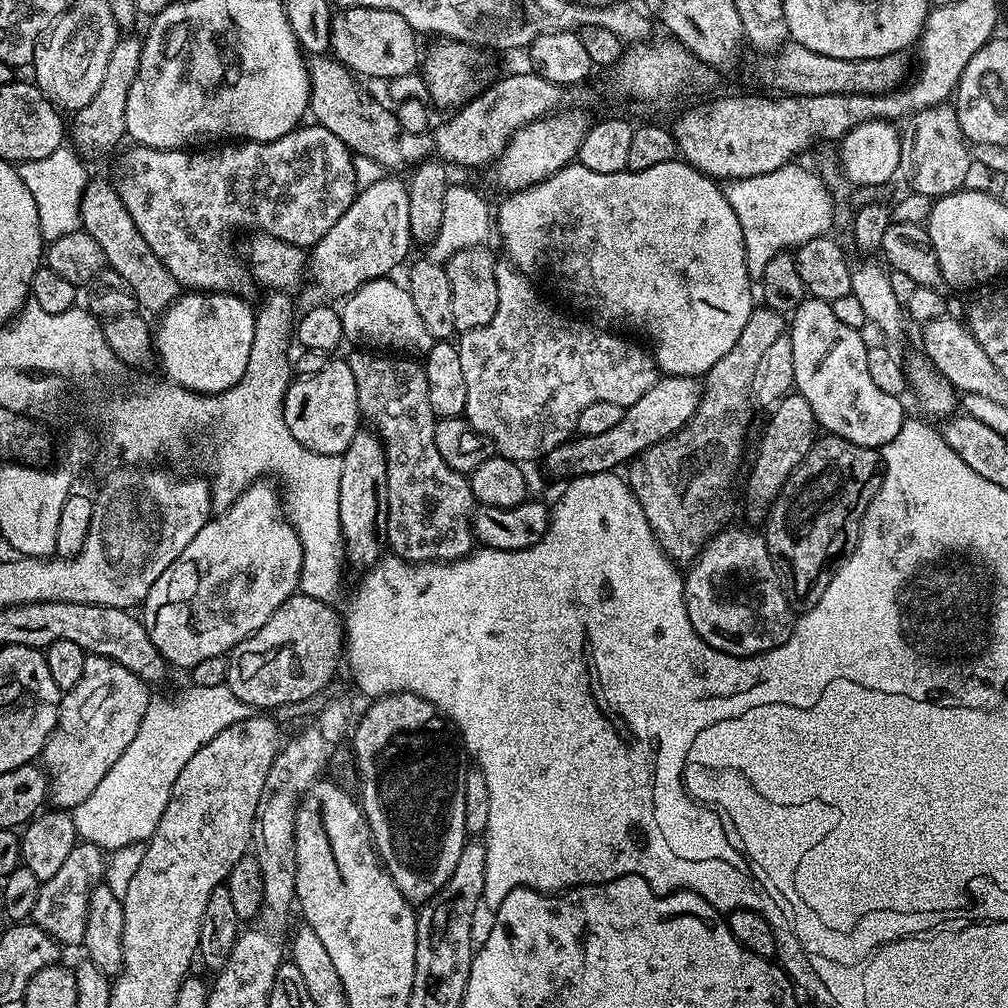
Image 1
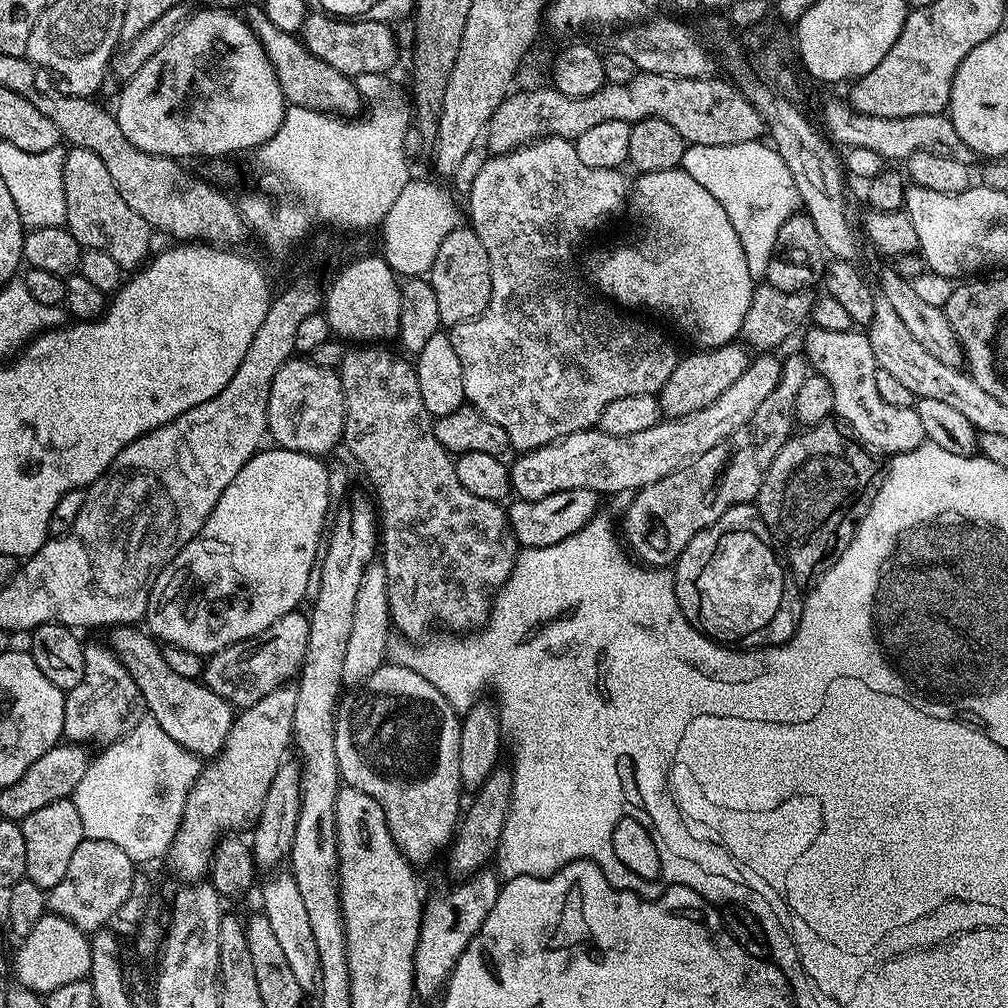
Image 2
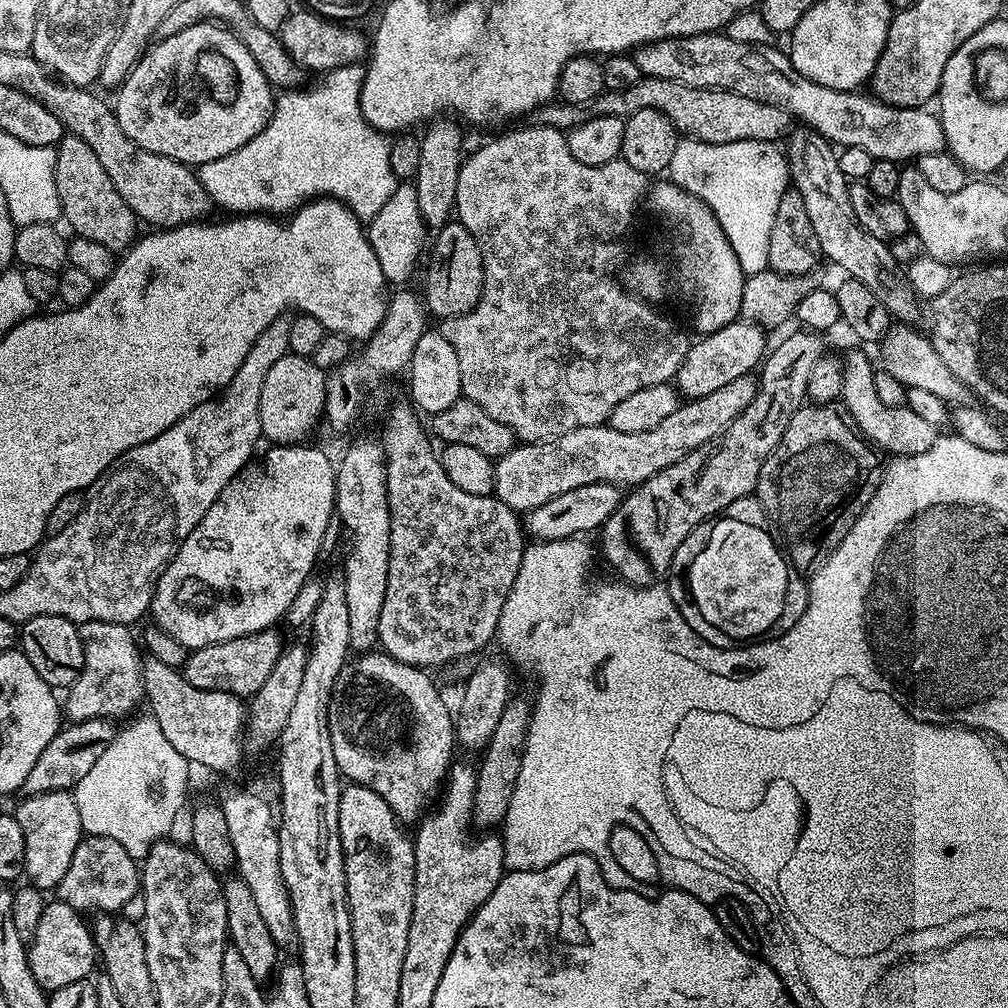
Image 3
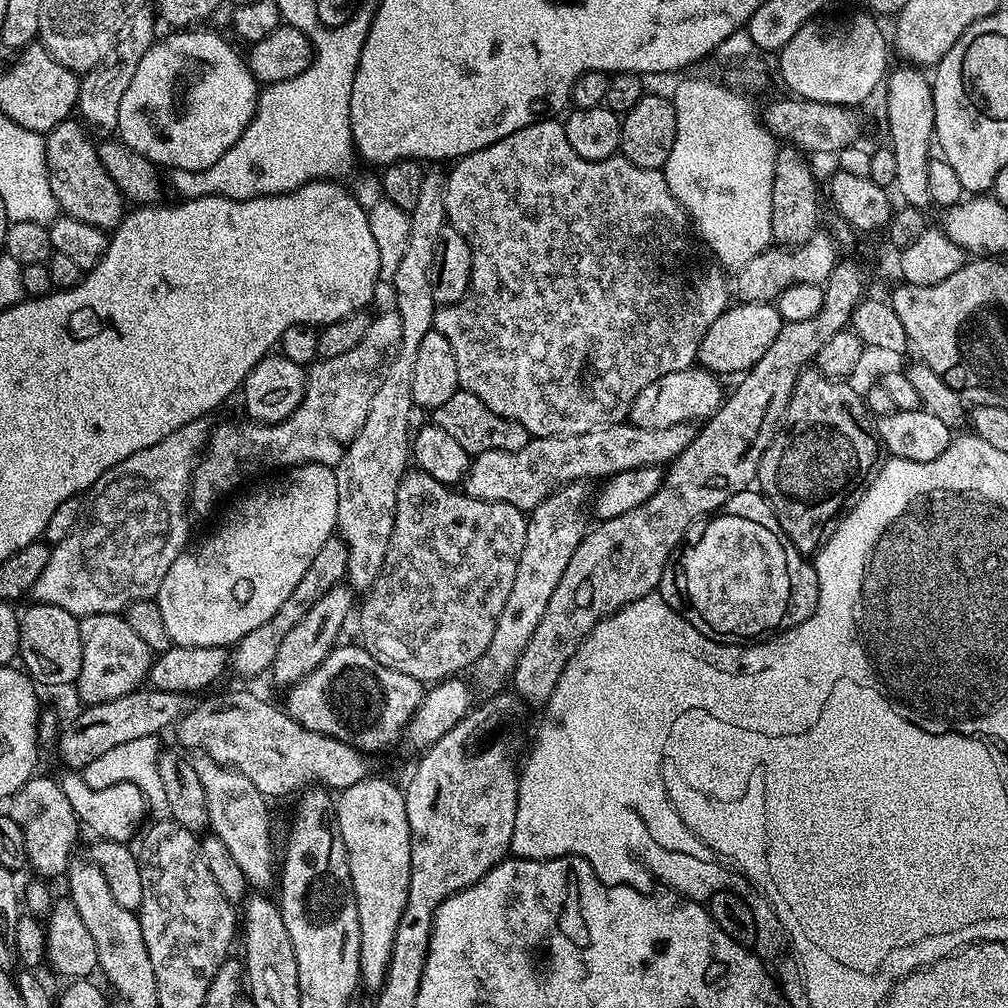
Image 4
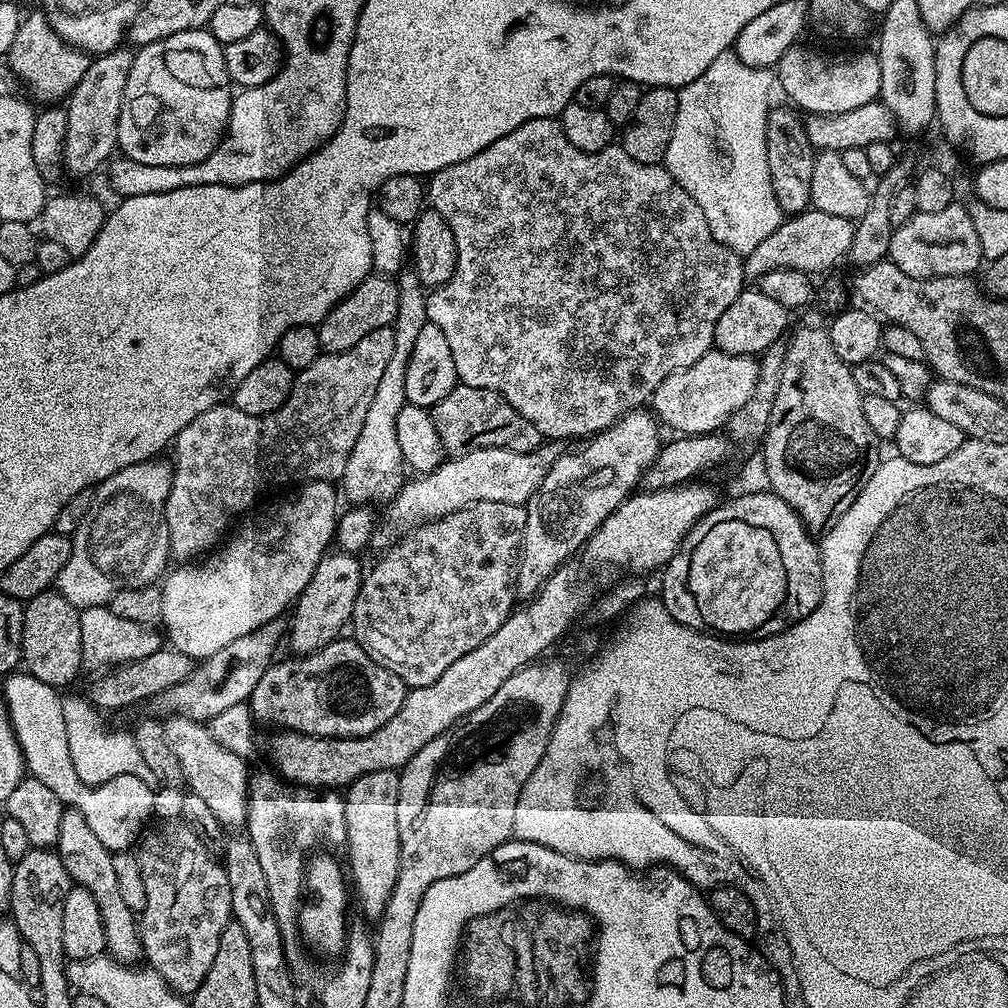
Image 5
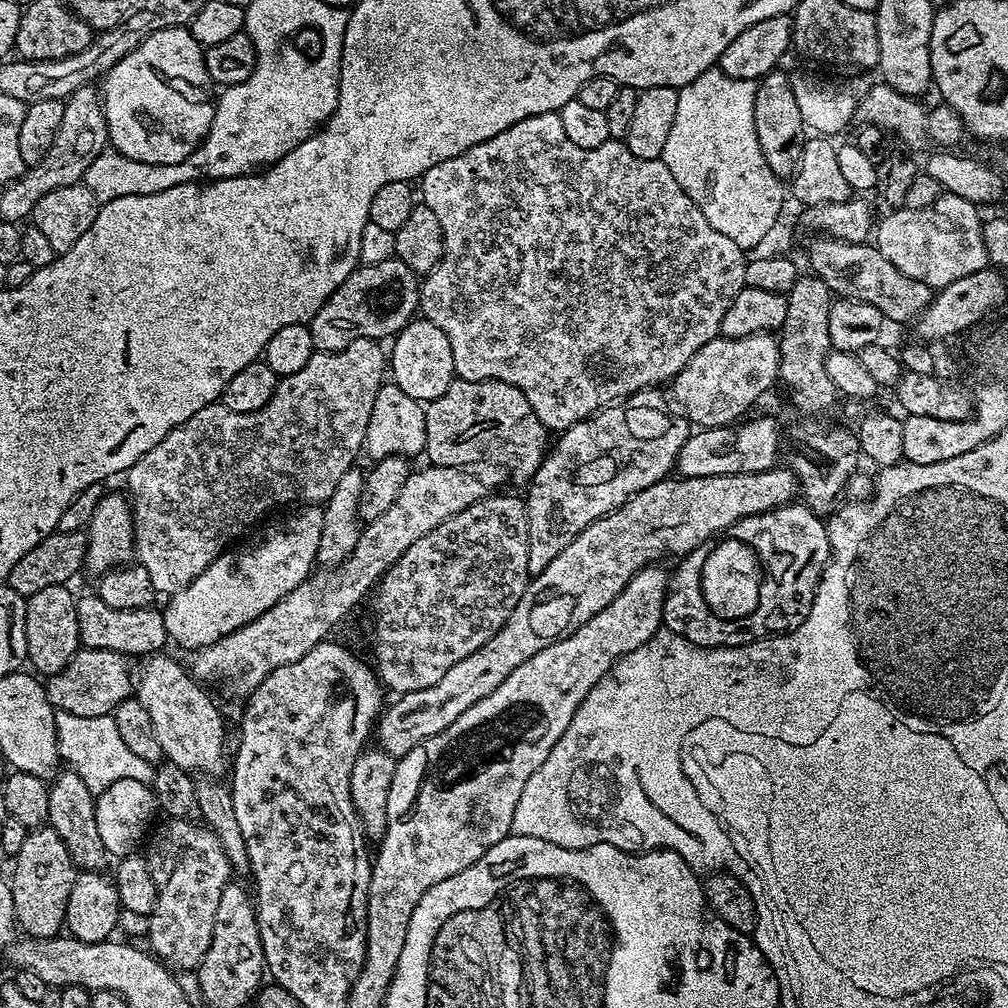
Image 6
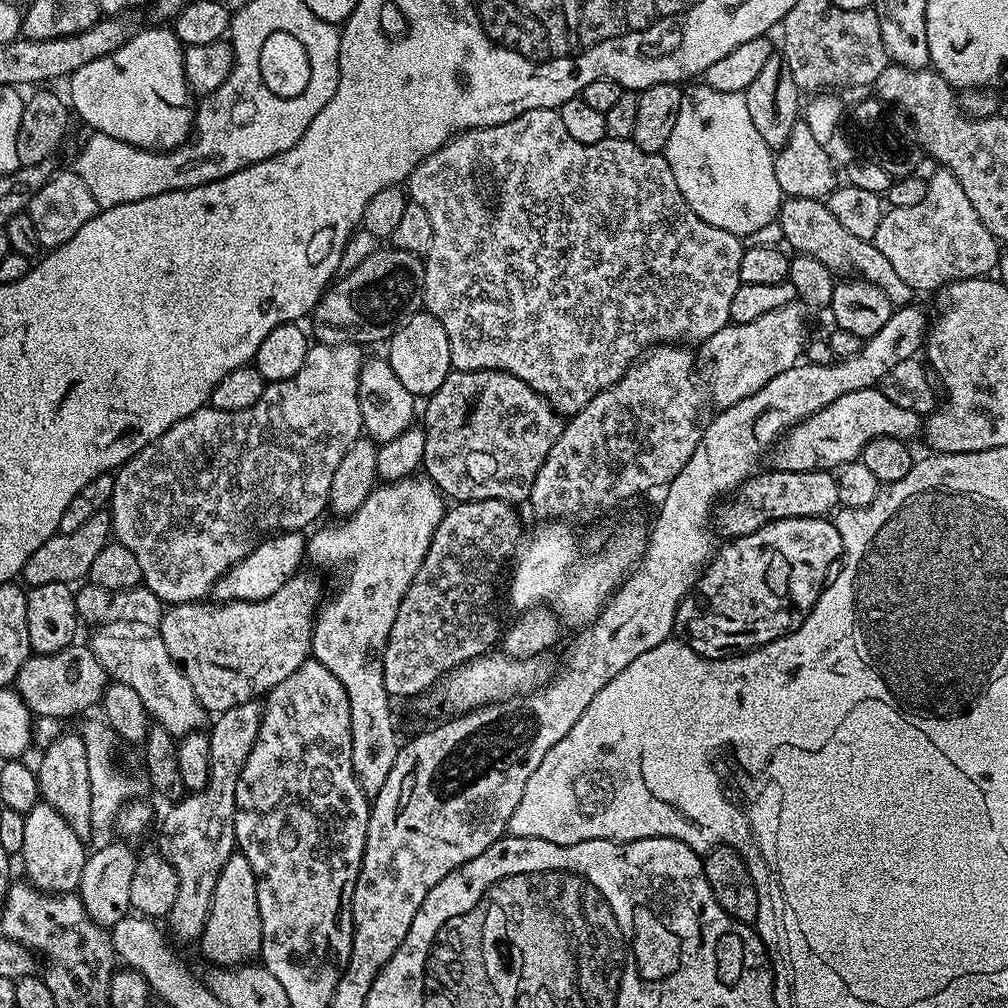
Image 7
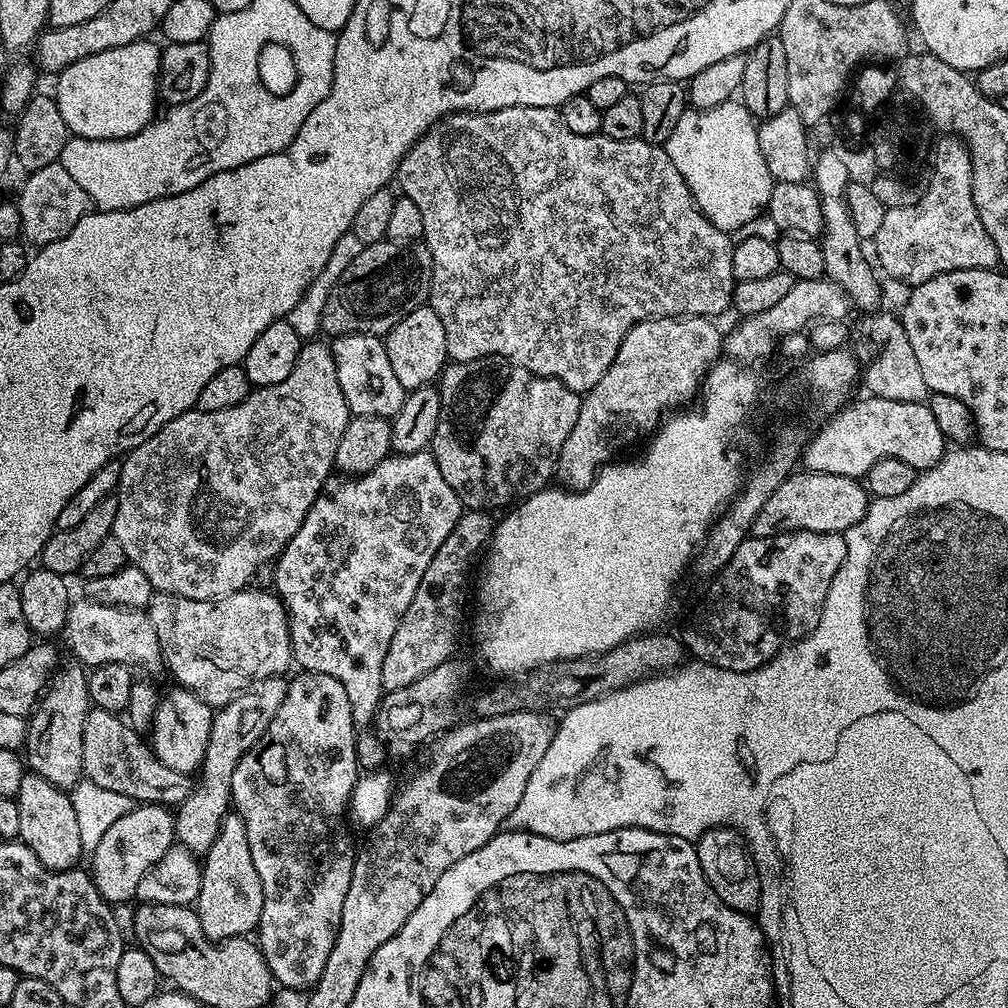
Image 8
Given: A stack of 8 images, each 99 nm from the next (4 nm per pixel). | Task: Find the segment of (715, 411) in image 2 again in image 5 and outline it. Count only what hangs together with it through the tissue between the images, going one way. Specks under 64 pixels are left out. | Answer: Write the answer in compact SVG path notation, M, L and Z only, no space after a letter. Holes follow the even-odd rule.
M544 442L532 452L515 452L505 448L479 448L470 450L461 456L445 459L433 472L417 475L416 480L409 479L400 493L387 505L388 513L384 521L372 533L371 547L387 550L404 535L405 532L420 524L431 524L446 514L466 510L478 502L510 502L527 505L528 499L542 486L542 478L560 455L561 445L556 442Z

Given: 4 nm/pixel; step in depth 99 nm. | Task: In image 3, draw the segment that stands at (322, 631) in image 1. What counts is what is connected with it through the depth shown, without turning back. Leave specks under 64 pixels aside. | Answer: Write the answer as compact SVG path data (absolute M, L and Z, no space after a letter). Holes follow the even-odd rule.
M270 627L249 636L195 649L182 669L186 682L190 682L190 686L234 694L241 698L255 696L258 690L262 690L262 682L266 682L274 670L274 662L278 662L286 647L286 640L276 631L275 627Z

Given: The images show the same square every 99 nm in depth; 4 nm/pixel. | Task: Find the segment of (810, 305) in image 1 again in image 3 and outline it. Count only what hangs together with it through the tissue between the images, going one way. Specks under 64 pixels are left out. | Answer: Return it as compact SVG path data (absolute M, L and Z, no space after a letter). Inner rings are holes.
M852 352L848 357L846 355L843 357L842 363L844 365L844 381L840 394L843 407L846 409L851 423L877 449L883 450L885 453L887 453L886 451L892 452L893 457L898 457L922 455L926 450L930 450L930 446L934 446L938 429L930 426L930 422L926 422L926 418L914 414L914 410L910 410L906 406L902 408L882 406L882 401L879 400L878 393L874 390L874 365L868 361L866 353Z

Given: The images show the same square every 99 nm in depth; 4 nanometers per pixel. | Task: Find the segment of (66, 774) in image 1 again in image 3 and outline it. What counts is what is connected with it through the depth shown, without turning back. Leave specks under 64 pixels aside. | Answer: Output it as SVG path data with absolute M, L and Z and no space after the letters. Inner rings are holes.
M88 620L79 625L79 629L84 643L84 665L82 674L66 692L67 719L77 722L90 718L131 717L144 700L144 683L140 673L142 652L137 637L136 640L132 637L133 629L127 624L101 620Z

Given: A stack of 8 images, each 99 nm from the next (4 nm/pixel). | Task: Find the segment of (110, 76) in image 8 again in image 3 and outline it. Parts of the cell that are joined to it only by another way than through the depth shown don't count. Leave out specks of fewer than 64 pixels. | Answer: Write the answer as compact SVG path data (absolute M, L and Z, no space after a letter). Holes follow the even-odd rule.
M211 22L190 26L165 40L156 40L134 66L126 82L120 85L115 96L114 111L118 126L126 130L134 143L189 166L214 162L214 158L226 158L226 154L234 154L234 150L246 146L246 142L250 142L250 138L257 136L266 126L274 103L274 89L266 74L262 74L258 62L254 62L250 50L242 46L234 33Z

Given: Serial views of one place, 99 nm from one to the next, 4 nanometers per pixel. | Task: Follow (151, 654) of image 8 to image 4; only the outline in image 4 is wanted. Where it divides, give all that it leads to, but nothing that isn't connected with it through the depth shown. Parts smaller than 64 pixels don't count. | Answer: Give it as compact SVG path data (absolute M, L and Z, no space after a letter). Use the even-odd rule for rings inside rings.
M196 754L191 757L194 770L198 770L198 778L206 790L206 806L211 831L230 850L230 855L238 862L242 874L246 874L249 885L256 890L268 890L278 880L278 860L272 857L272 820L268 817L269 801L246 778L246 774L238 774L233 768L223 768L209 756Z

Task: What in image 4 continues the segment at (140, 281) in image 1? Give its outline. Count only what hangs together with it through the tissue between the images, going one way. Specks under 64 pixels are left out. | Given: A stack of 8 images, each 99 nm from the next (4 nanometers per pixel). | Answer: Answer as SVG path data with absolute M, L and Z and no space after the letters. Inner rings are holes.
M69 118L58 122L58 126L54 126L54 130L50 130L44 136L50 190L54 190L55 207L60 207L59 211L63 215L70 218L78 218L78 222L86 222L90 226L98 226L105 230L114 230L125 218L126 201L120 195L116 183L110 178L106 166L102 166L97 145L95 143L91 144L88 141L87 130L89 131L79 119Z

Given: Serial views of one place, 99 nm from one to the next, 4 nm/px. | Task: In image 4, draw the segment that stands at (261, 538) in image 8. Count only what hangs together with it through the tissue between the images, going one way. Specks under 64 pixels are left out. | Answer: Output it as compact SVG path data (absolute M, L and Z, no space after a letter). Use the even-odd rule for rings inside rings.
M388 310L381 316L378 314L372 316L370 326L366 330L366 334L362 338L362 342L358 342L358 346L354 346L354 350L346 350L346 354L338 354L338 358L326 358L325 360L317 359L315 363L307 369L306 375L308 381L304 387L304 397L299 406L294 410L294 414L290 414L282 422L277 424L257 424L255 422L247 422L248 424L220 424L211 429L208 437L207 445L199 457L196 465L196 471L192 473L192 486L190 489L190 508L193 513L196 512L200 516L204 516L220 499L223 498L227 492L235 493L240 483L243 482L247 476L256 476L259 472L272 472L277 470L287 470L290 468L297 468L299 464L326 464L335 466L340 463L340 459L346 454L346 450L350 446L350 442L358 434L358 430L362 430L362 422L366 422L366 414L370 410L370 402L374 402L374 390L378 390L378 386L382 386L382 378L387 374L388 367L394 362L394 358L398 354L398 350L402 346L402 318L395 310Z

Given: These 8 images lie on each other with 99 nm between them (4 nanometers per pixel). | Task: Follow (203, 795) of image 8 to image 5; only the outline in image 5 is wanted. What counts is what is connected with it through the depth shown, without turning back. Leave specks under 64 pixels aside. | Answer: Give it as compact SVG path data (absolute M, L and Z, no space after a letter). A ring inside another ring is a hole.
M175 822L176 824L160 824L156 829L145 831L142 839L138 844L138 855L140 865L142 866L142 879L146 881L146 906L142 915L139 917L140 941L144 947L143 959L147 961L151 967L155 968L158 974L162 974L162 978L166 981L175 992L179 992L181 996L188 998L192 993L198 990L198 986L202 986L202 978L206 978L206 973L210 971L210 966L214 962L214 957L218 954L218 938L222 938L222 930L226 930L226 926L232 920L232 903L230 902L230 882L224 873L224 865L213 853L206 850L206 846L202 846L202 842L198 842L198 834L194 834L194 830L190 830L190 826L183 822Z

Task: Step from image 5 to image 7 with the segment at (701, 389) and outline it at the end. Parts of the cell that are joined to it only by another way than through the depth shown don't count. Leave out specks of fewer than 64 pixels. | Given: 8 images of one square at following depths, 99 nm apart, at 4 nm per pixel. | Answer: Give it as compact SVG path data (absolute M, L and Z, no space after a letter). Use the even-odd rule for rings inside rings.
M793 302L754 318L754 322L734 324L729 322L718 334L703 341L704 356L708 359L708 384L706 392L717 409L734 406L742 398L750 398L754 390L762 390L770 378L778 378L782 370L790 370L805 351L803 304Z

